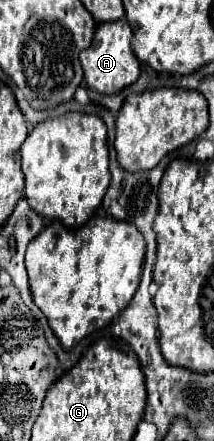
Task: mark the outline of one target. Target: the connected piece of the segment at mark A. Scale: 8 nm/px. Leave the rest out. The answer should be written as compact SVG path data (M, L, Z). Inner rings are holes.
M126 18L116 22L100 22L96 26L92 44L80 52L80 62L88 88L102 94L114 94L136 82L140 74L140 60L134 56L130 42L132 42L132 28L128 26Z

